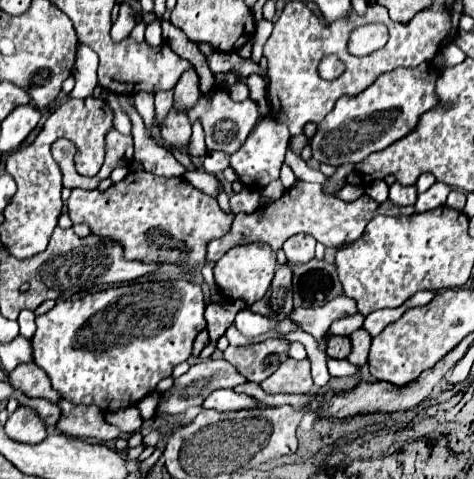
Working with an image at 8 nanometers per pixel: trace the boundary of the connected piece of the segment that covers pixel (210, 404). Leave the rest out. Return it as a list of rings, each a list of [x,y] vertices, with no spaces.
[[[213,390],[201,404],[201,408],[211,408],[217,412],[241,410],[251,406],[253,406],[253,400],[247,400],[247,396],[239,396],[233,390]]]

